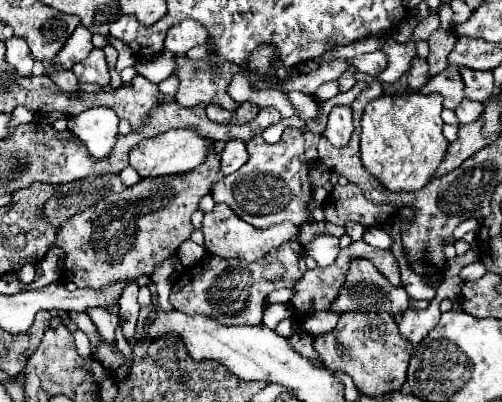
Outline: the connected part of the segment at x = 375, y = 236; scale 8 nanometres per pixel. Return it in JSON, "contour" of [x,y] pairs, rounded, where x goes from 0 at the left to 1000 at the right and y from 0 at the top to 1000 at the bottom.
{"contour":[[[727,572],[723,597],[751,617],[779,617],[779,607],[783,607],[783,592],[767,572]]]}

